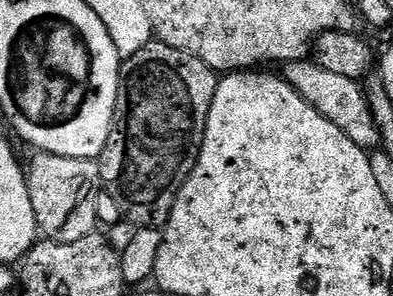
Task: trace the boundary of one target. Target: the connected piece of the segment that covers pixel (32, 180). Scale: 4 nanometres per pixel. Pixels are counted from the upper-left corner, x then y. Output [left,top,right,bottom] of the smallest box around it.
[25,151,103,244]

